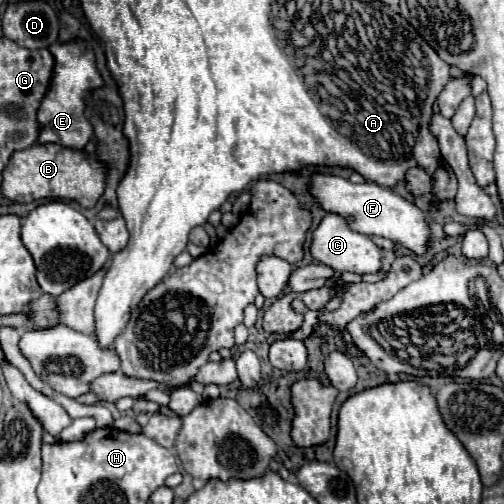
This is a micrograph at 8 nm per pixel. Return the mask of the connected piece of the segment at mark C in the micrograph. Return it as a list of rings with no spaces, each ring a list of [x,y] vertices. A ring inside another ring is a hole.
[[[326,214],[324,220],[318,224],[312,236],[312,246],[310,246],[312,258],[334,268],[336,272],[356,272],[356,274],[366,274],[366,272],[380,272],[382,270],[382,250],[364,234],[354,232],[346,218],[340,214]]]

